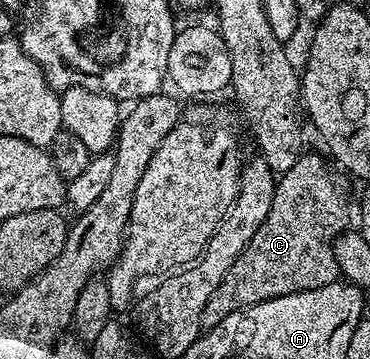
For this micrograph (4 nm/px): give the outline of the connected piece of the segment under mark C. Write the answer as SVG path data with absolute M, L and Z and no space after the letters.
M309 153L300 155L297 163L276 180L273 207L269 207L265 223L257 227L257 235L253 235L245 251L237 255L237 263L229 267L205 307L203 316L208 322L225 319L234 309L340 280L333 243L348 228L347 201L322 159Z

